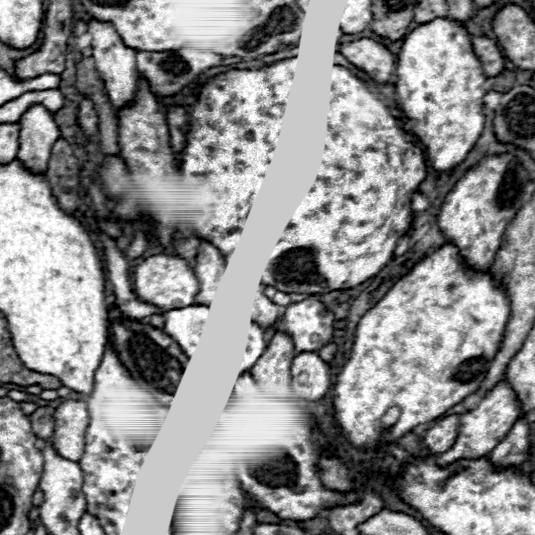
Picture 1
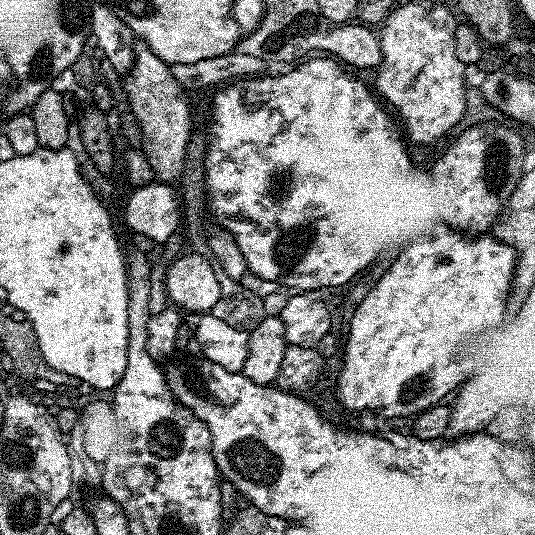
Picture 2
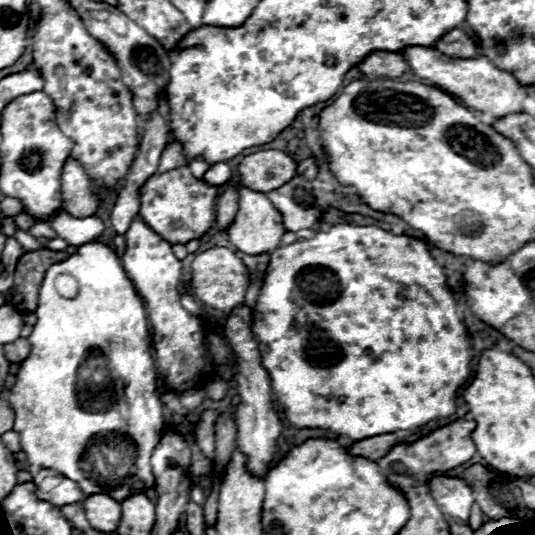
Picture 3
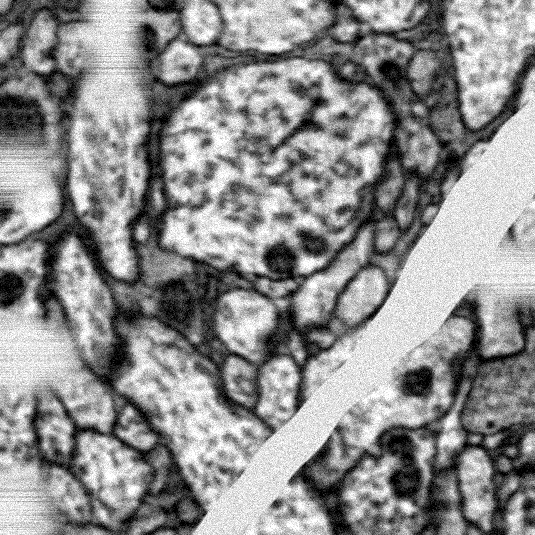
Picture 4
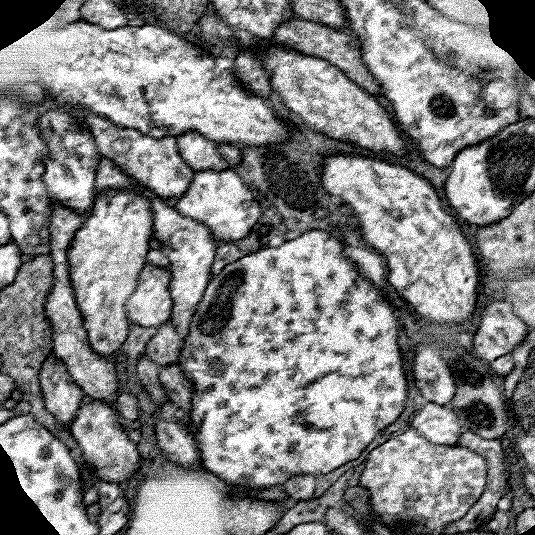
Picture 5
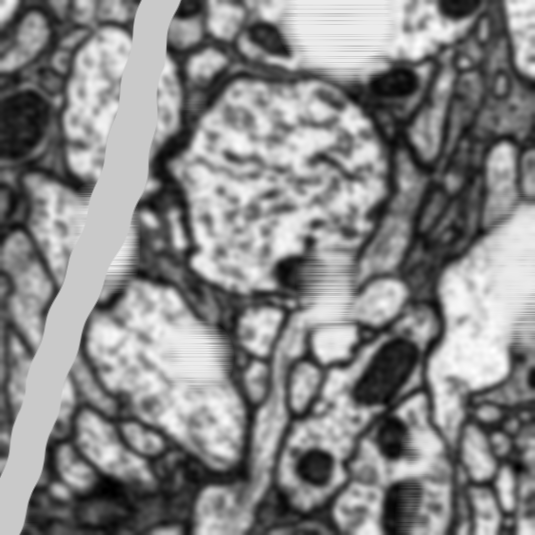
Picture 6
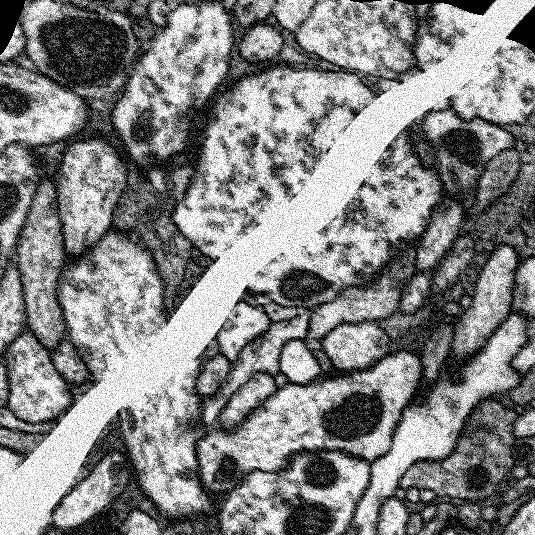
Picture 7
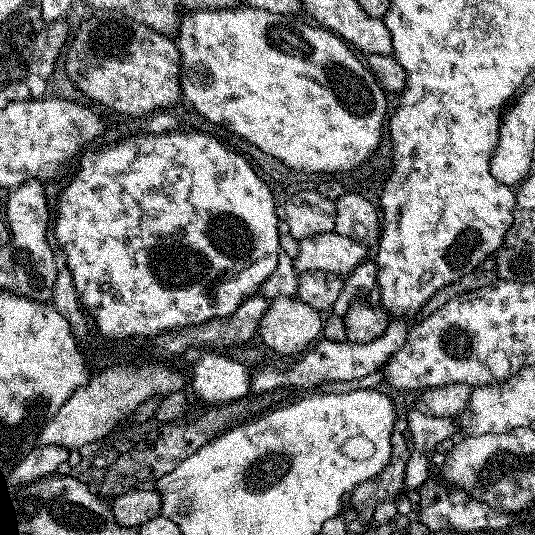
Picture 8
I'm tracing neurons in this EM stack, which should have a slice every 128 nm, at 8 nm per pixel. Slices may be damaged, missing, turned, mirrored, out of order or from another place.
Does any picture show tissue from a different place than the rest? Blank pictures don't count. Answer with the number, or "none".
none

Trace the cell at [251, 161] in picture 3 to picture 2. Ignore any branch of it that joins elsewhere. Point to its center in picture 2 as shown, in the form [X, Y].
[308, 365]

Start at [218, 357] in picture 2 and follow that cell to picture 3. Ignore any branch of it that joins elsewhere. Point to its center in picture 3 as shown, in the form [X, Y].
[218, 173]

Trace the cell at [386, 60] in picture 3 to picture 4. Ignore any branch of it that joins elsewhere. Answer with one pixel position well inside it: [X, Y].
[133, 429]

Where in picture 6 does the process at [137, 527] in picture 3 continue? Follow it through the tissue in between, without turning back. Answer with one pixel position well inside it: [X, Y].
[501, 196]

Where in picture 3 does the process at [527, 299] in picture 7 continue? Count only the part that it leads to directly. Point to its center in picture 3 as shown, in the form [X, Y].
[103, 513]

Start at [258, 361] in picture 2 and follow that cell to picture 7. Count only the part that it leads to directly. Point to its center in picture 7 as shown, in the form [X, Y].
[261, 386]

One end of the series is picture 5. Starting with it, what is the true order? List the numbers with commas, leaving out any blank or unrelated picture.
5, 4, 7, 6, 1, 2, 8, 3

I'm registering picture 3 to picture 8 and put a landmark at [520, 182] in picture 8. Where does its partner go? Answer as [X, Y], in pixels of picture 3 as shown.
[207, 7]

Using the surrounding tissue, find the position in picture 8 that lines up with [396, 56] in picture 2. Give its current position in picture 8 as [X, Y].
[38, 170]

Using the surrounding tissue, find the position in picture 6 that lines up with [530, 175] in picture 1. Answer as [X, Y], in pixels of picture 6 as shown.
[4, 165]

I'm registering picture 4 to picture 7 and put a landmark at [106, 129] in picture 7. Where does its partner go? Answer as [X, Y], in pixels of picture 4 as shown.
[67, 194]

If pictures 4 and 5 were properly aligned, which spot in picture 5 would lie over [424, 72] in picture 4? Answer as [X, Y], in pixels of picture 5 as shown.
[233, 515]

